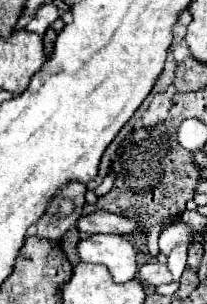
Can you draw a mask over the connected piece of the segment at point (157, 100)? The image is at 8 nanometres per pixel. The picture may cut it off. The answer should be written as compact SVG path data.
M160 92L154 96L154 100L150 102L150 108L146 110L146 114L142 116L142 122L144 126L156 126L156 124L162 124L168 116L168 110L170 110L170 96L166 92Z

